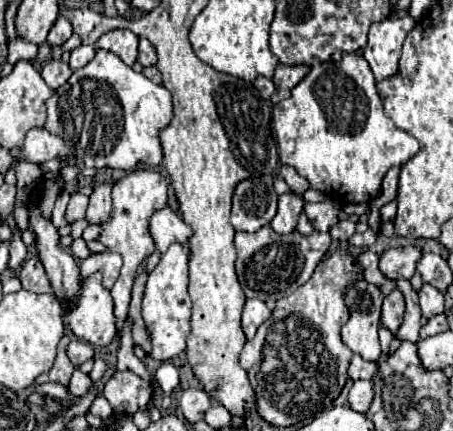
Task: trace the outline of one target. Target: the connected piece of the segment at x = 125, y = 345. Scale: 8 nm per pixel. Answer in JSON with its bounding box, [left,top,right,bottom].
[118,319,152,383]

